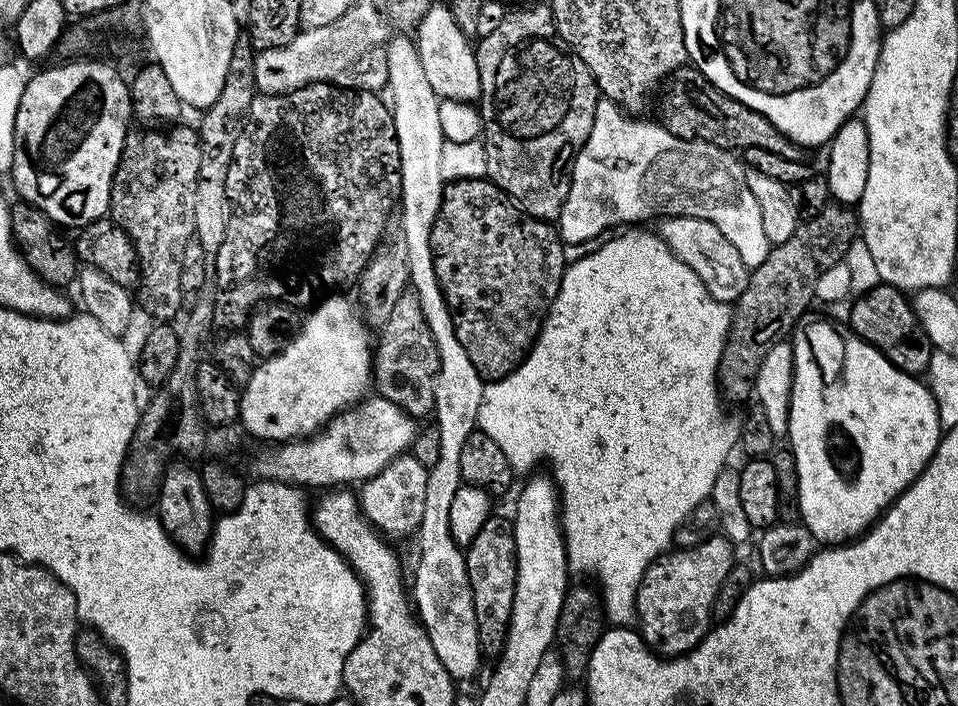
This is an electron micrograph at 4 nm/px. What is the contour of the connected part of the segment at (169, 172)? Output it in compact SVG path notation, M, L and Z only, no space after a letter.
M172 126L167 130L129 131L112 179L108 203L110 218L132 239L136 259L140 262L139 303L141 300L145 310L160 322L171 321L171 316L179 310L180 303L184 300L182 254L186 254L186 242L193 240L196 235L194 202L198 202L198 170L202 166L199 131L195 127L176 127L180 126Z

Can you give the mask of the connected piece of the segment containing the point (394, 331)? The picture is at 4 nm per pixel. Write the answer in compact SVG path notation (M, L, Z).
M405 290L402 298L394 305L390 318L379 329L378 343L374 348L374 388L379 395L385 396L394 406L413 418L431 417L436 406L436 375L440 369L438 346L434 342L434 334L430 334L430 326L422 314L422 302L415 292Z

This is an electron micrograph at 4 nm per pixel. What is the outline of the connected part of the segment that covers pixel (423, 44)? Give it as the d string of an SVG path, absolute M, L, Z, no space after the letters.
M437 2L426 11L414 30L414 43L419 50L422 70L426 72L430 86L441 99L458 100L464 103L479 99L481 78L475 47L469 37L462 34L458 24L454 22L452 9L449 5Z

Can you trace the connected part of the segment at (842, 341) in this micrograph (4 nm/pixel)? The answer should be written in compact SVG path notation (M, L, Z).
M808 318L796 325L790 337L794 354L794 374L792 375L790 418L788 419L786 444L796 460L798 516L802 523L811 530L817 541L828 546L839 546L845 542L851 542L867 532L892 507L892 503L900 497L901 492L905 492L920 477L925 466L932 460L936 447L940 445L942 435L936 403L927 383L908 372L903 372L901 368L896 368L873 344L861 340L851 327L841 324L835 324L832 320L811 320Z

